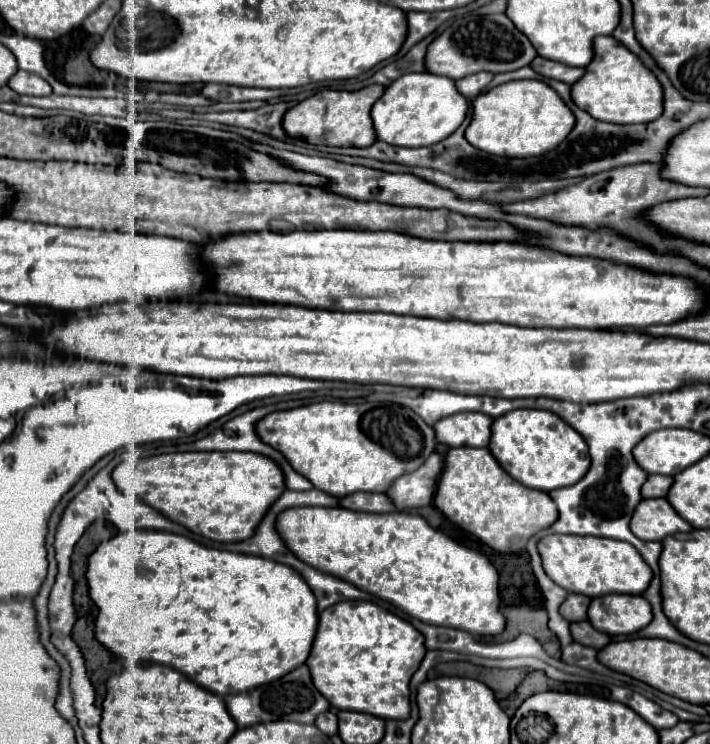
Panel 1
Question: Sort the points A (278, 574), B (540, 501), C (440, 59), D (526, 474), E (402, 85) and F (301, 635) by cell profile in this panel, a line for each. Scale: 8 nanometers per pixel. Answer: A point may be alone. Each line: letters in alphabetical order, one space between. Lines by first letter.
A F
B
C
D
E

